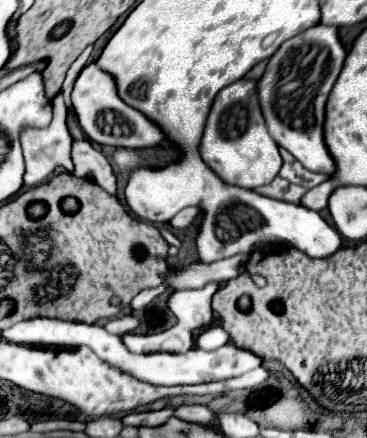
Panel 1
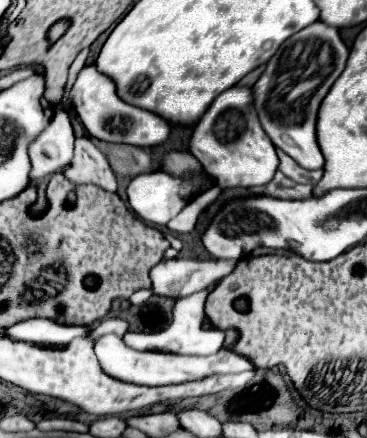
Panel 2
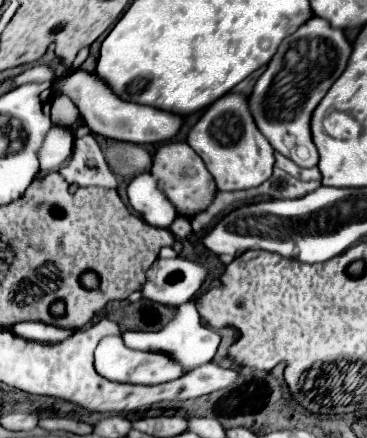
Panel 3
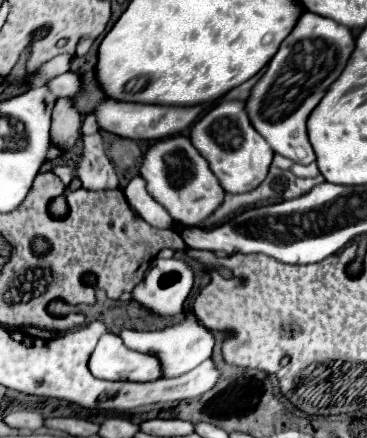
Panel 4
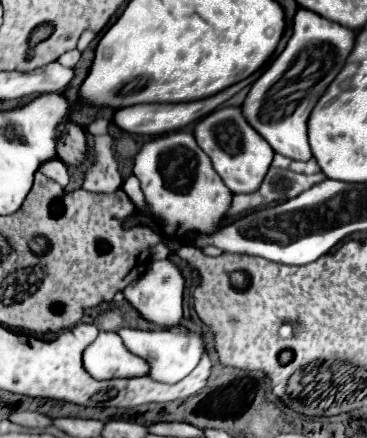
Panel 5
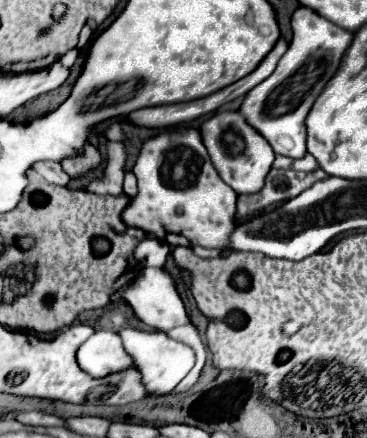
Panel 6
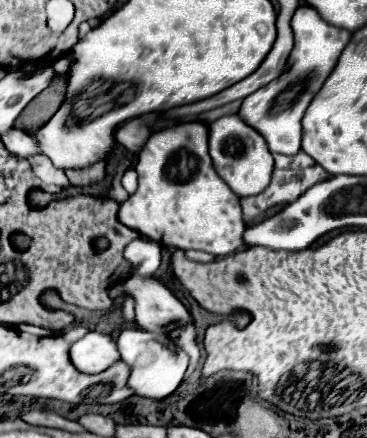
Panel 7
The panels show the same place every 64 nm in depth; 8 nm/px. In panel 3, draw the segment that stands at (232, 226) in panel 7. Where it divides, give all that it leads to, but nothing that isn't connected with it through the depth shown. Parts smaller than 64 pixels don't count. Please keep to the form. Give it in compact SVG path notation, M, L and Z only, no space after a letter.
M172 142L160 146L154 154L150 172L162 180L168 198L178 206L178 214L196 216L198 212L206 210L216 196L216 184L212 180L212 174L206 170L200 156L196 156L196 152L186 142Z

